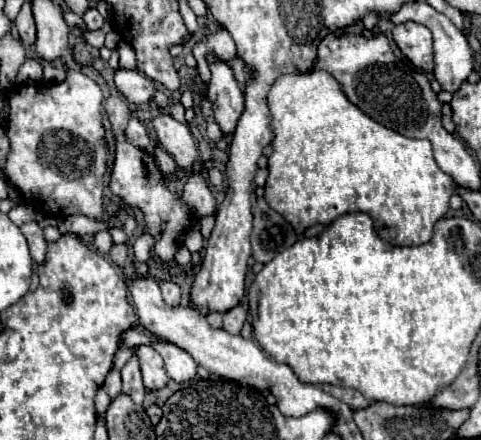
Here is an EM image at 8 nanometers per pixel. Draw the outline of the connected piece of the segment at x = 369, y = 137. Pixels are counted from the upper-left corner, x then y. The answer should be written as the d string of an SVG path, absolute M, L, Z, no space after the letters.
M310 70L310 72L292 72L292 74L282 74L278 76L278 80L274 80L274 84L268 90L268 108L270 108L270 116L272 116L272 132L274 132L274 140L272 140L272 156L268 158L268 170L270 176L266 180L266 200L270 204L270 208L274 208L278 214L282 214L292 228L296 230L296 234L302 234L308 226L312 224L330 224L332 220L336 220L342 214L348 212L366 212L372 220L374 220L374 228L380 234L382 240L396 244L396 246L420 246L426 244L432 236L432 228L434 224L448 212L448 202L452 194L458 194L458 184L454 182L454 178L446 172L442 172L438 168L438 164L434 162L432 156L432 144L428 140L414 140L414 138L406 138L390 128L384 128L382 124L374 122L370 116L366 116L364 112L360 112L342 92L340 84L334 80L334 76L330 76L324 70Z

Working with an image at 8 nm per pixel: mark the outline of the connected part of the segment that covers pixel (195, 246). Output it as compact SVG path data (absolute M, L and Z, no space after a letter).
M187 232L186 233L186 248L191 253L200 252L203 249L203 236L200 232Z

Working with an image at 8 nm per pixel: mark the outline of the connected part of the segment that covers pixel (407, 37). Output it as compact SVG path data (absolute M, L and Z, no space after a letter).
M404 22L392 30L392 38L402 54L420 70L434 72L432 32L418 22Z

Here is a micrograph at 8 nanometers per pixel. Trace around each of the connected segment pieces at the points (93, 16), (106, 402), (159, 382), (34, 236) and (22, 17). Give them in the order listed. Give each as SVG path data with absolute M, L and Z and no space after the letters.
M88 8L86 10L86 14L82 16L84 18L84 22L86 22L86 28L88 30L100 30L102 26L104 26L104 18L100 16L100 12L98 10L94 10L94 8Z
M99 388L95 395L95 409L98 414L104 415L111 403L111 398L106 394L103 388Z
M148 344L138 346L138 358L140 358L140 370L142 370L142 380L146 390L160 390L168 384L168 374L164 370L162 356Z
M30 220L30 222L22 224L20 230L22 230L22 234L24 234L26 240L28 240L30 254L32 254L32 258L34 258L34 262L36 262L36 264L42 264L42 262L46 260L46 240L44 240L42 228L38 226L38 222Z
M24 2L18 16L16 16L16 28L20 34L20 40L24 46L32 46L36 42L36 26L34 26L34 18L32 18L32 10L30 10L30 2Z

